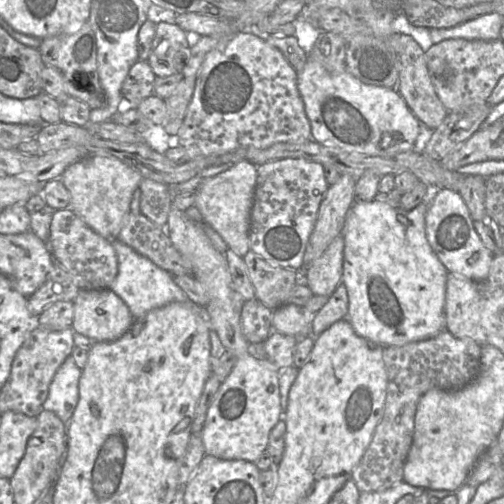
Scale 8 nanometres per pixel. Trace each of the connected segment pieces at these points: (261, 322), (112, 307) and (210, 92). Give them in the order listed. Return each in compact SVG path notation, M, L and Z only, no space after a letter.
M257 298L243 303L241 313L242 332L251 344L264 342L272 329L273 310Z
M111 289L80 290L73 300L71 328L95 342L111 342L135 322L126 303Z
M238 32L205 56L197 74L192 99L187 108L183 123L177 133L179 145L185 149L190 160L213 155L222 155L248 147L266 149L276 143L300 143L311 139L311 126L297 88L297 72L277 48L267 43L265 37L265 35L256 35L251 32Z

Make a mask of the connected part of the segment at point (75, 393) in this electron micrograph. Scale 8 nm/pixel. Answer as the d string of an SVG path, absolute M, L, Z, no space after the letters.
M68 356L56 371L42 405L42 409L53 412L66 425L78 404L81 373L73 357Z

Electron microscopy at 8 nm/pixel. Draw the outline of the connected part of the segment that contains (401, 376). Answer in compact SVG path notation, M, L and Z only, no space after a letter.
M447 329L428 339L384 347L383 360L387 371L384 413L351 475L360 493L386 490L403 481L419 399L431 389L454 391L471 383L478 374L480 357L480 344L470 338L454 337Z

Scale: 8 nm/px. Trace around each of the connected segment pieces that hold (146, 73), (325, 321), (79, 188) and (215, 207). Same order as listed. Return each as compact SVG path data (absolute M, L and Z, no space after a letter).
M138 60L129 70L121 92L124 98L138 106L145 98L154 95L154 81L156 75L153 73L148 61Z
M343 283L338 284L326 304L311 315L311 333L314 337L327 330L334 322L345 319L348 313L348 293Z
M94 154L68 166L60 179L71 195L70 209L99 235L114 240L131 213L133 193L143 177L114 156Z
M240 161L214 177L202 178L195 190L194 206L204 221L220 234L232 251L241 257L250 250L249 232L256 180L257 166L247 161Z

